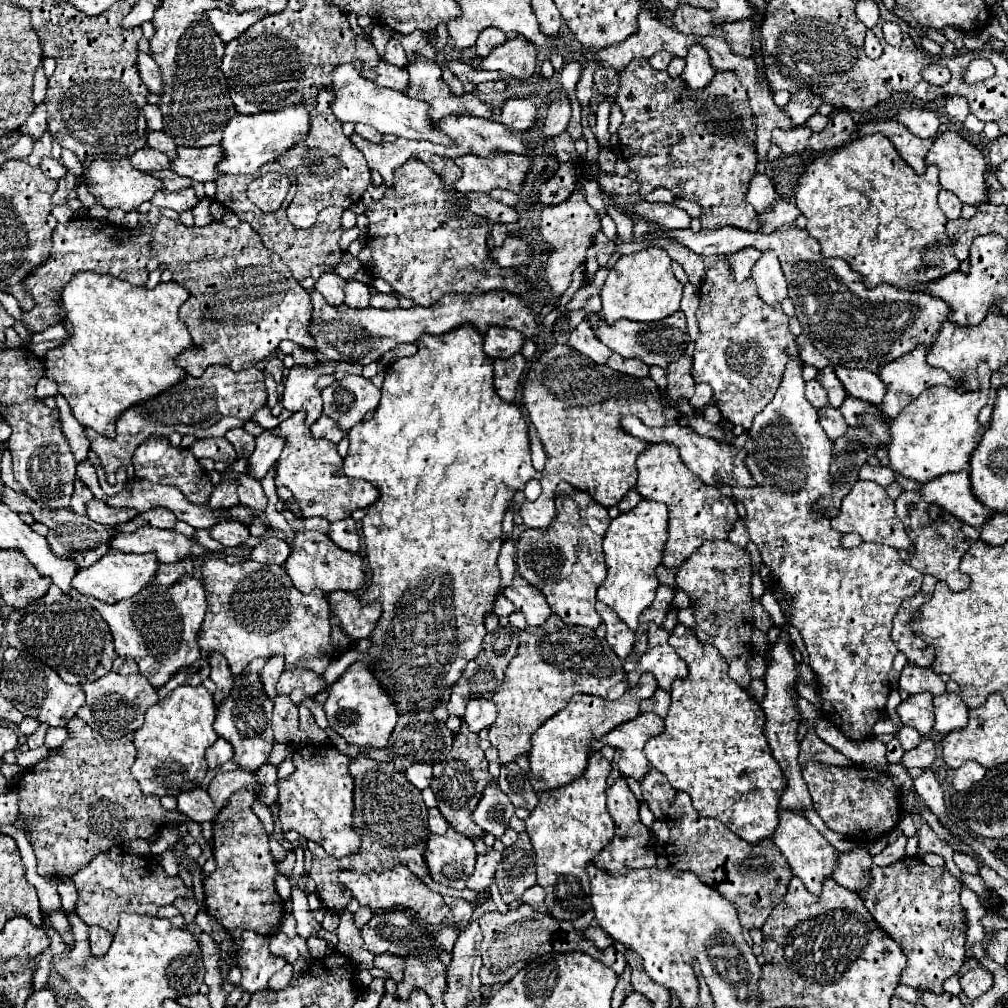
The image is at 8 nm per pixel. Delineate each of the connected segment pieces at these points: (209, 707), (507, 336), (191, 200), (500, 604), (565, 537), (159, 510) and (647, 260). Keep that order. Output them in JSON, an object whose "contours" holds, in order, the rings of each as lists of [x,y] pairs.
{"contours":[[[[202,685],[178,687],[166,699],[158,701],[146,711],[144,725],[134,731],[132,739],[136,747],[132,777],[140,783],[142,793],[178,797],[182,791],[200,787],[208,771],[204,751],[218,739],[214,731],[214,715],[216,707],[212,693],[208,693]]],[[[488,327],[484,333],[484,353],[490,359],[506,359],[522,349],[522,333],[508,327]]],[[[180,189],[180,191],[172,191],[172,193],[164,193],[164,191],[158,191],[150,203],[158,209],[174,209],[176,213],[182,213],[182,211],[188,211],[192,209],[196,203],[198,203],[198,197],[194,193],[194,189]]],[[[500,594],[495,601],[494,613],[501,617],[509,616],[513,612],[514,606],[512,602],[506,599],[503,594]]],[[[560,483],[556,495],[556,517],[546,529],[526,529],[516,545],[516,569],[530,585],[546,597],[552,613],[568,625],[596,629],[600,615],[594,609],[596,589],[606,579],[602,553],[602,537],[610,525],[608,509],[598,505],[586,491],[578,491],[568,483]]],[[[154,507],[146,513],[138,513],[134,519],[130,519],[128,523],[116,525],[114,531],[116,533],[130,533],[136,531],[138,527],[158,527],[158,529],[172,529],[176,523],[176,515],[170,515],[170,511],[166,511],[166,507]]],[[[650,247],[632,255],[622,255],[610,269],[608,279],[600,291],[602,315],[606,323],[612,325],[618,319],[650,323],[676,313],[680,309],[682,285],[674,277],[670,261],[672,259],[668,257],[668,253],[658,247]]]]}

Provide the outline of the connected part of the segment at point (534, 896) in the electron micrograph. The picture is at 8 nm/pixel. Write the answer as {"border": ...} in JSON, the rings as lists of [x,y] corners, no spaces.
{"border":[[[532,885],[530,889],[524,891],[522,895],[522,903],[528,903],[532,909],[546,913],[546,905],[544,905],[544,891],[540,885]]]}

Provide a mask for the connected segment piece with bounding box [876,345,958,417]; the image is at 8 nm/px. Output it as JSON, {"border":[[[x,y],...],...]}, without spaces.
{"border":[[[918,345],[914,351],[890,361],[888,365],[880,367],[876,371],[876,375],[886,383],[886,397],[882,401],[882,411],[888,415],[888,417],[896,417],[906,405],[910,405],[926,387],[932,387],[932,385],[946,385],[946,387],[958,387],[954,385],[954,381],[950,379],[950,375],[944,371],[944,369],[934,369],[926,363],[926,351],[924,351],[924,345]]]}

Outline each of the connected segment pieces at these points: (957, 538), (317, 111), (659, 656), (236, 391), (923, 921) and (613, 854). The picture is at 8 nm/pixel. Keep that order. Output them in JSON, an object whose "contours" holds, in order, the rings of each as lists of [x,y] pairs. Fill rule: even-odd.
{"contours":[[[[904,491],[896,499],[896,515],[904,523],[904,529],[914,543],[914,553],[906,555],[904,561],[920,573],[930,573],[938,581],[944,581],[952,591],[964,591],[970,585],[970,577],[960,571],[958,563],[970,543],[978,539],[978,529],[954,519],[954,515],[942,511],[940,507],[932,507],[916,491]]],[[[328,89],[318,91],[316,107],[310,113],[310,129],[304,141],[278,155],[276,163],[296,175],[296,195],[288,205],[288,219],[296,227],[304,229],[312,227],[316,223],[316,215],[330,205],[338,205],[342,209],[354,205],[362,197],[366,187],[372,183],[364,155],[342,133],[342,123],[338,123],[338,119],[334,119],[330,111]]],[[[656,625],[648,629],[648,649],[640,657],[638,667],[632,673],[626,673],[628,687],[634,687],[646,671],[656,677],[658,687],[664,691],[670,691],[674,679],[684,679],[688,675],[684,659],[674,651],[674,647],[668,645],[668,635],[668,631]]],[[[210,365],[202,373],[202,377],[190,377],[186,375],[180,383],[172,385],[170,389],[162,391],[160,395],[146,399],[142,403],[136,403],[128,407],[118,419],[116,419],[116,437],[100,437],[98,433],[84,429],[90,449],[98,455],[100,465],[106,475],[112,473],[112,479],[108,479],[110,485],[116,485],[114,473],[118,467],[128,467],[132,463],[132,455],[140,443],[144,443],[150,437],[168,437],[170,433],[178,431],[180,435],[192,435],[196,429],[208,429],[222,417],[238,417],[242,421],[248,421],[260,407],[266,405],[266,387],[264,387],[264,373],[258,369],[246,369],[246,371],[232,371],[226,365]]],[[[918,857],[900,859],[888,867],[872,865],[870,883],[862,887],[862,897],[870,915],[878,925],[898,941],[908,963],[900,973],[900,983],[918,991],[944,993],[942,983],[960,971],[962,959],[948,959],[948,949],[962,951],[966,911],[960,903],[956,877],[946,867],[930,867]]],[[[620,777],[614,785],[610,785],[606,789],[606,797],[608,797],[608,811],[616,825],[616,833],[614,833],[612,841],[596,855],[594,863],[598,867],[604,867],[604,871],[610,871],[610,873],[626,873],[630,869],[654,867],[656,857],[654,857],[654,849],[652,849],[652,833],[646,825],[642,825],[642,821],[638,817],[638,801],[636,801],[634,793],[630,791],[630,787],[626,785],[626,779]]]]}

